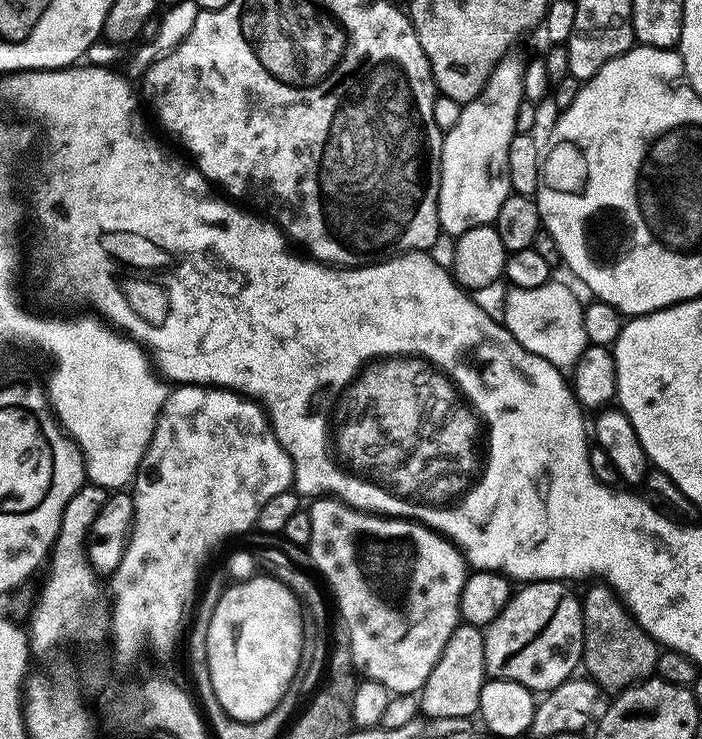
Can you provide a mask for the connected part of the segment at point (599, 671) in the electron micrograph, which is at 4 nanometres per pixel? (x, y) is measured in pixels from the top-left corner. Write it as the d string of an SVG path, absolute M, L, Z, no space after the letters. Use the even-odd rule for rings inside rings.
M596 582L588 593L583 593L584 658L583 671L600 687L601 693L619 694L649 679L655 673L661 649L637 620L628 613L620 597L603 582Z

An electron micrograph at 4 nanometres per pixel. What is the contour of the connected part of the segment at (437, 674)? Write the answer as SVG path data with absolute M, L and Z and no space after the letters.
M459 623L450 642L442 650L430 678L426 678L420 689L420 710L428 718L475 717L480 711L480 695L486 679L484 670L484 634L477 625Z

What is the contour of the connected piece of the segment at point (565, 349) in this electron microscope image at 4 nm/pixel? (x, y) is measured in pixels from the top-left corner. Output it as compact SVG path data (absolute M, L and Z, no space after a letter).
M551 280L538 287L509 287L504 300L502 322L515 340L563 372L571 371L588 347L584 304L562 280Z

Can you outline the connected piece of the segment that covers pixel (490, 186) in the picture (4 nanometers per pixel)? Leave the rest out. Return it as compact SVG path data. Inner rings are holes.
M509 54L496 65L486 82L486 86L478 96L463 105L456 123L449 132L443 133L444 144L440 147L440 197L438 198L438 222L441 233L449 237L461 236L466 230L474 230L474 226L483 224L495 225L498 210L502 210L502 202L513 195L510 178L510 142L518 135L516 119L520 105L525 103L522 90L525 57Z

